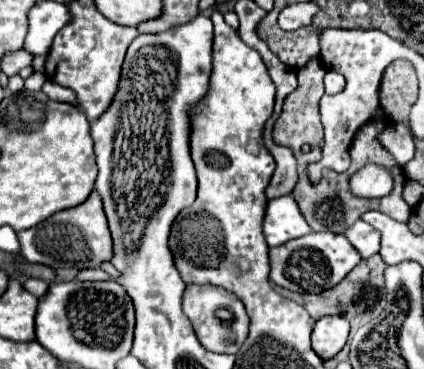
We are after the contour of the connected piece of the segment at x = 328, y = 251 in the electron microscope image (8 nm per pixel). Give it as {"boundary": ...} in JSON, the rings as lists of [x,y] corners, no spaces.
{"boundary":[[[312,232],[302,238],[290,240],[278,248],[270,248],[270,280],[286,290],[300,294],[320,294],[326,288],[336,286],[356,264],[360,254],[346,240],[344,234]]]}

